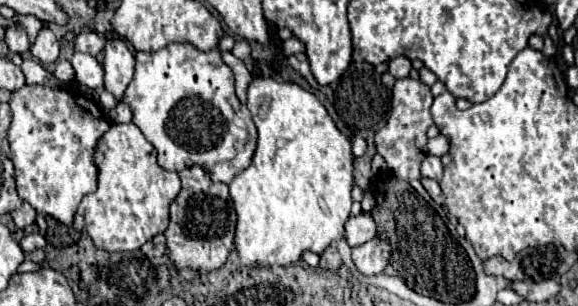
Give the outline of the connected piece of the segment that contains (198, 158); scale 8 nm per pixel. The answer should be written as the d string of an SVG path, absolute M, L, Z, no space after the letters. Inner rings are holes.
M169 44L157 52L137 52L133 82L123 102L133 112L133 122L159 152L163 170L181 172L185 166L201 166L213 182L229 184L253 158L257 128L235 96L233 72L221 60L219 48L199 52L191 44Z

